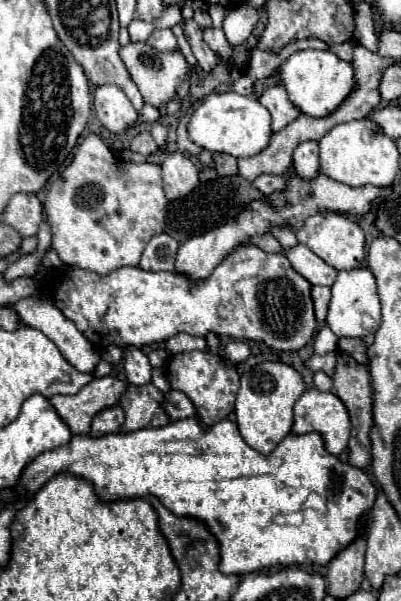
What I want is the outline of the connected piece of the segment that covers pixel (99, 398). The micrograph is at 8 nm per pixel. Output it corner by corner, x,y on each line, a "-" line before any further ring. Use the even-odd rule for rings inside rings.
103,376
95,378
73,396
53,396
51,404
73,434
89,434
93,416
105,408
115,406
125,390
127,382
113,376

